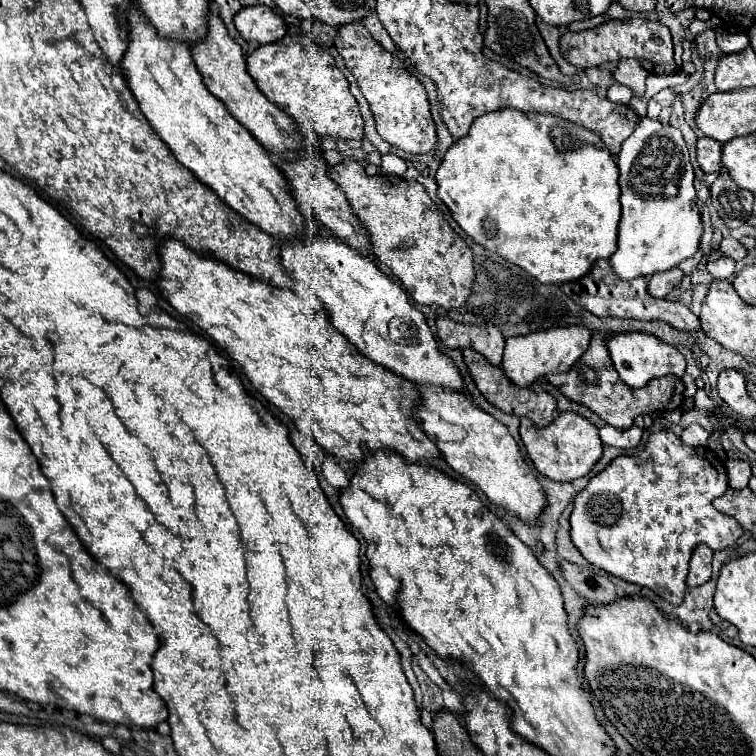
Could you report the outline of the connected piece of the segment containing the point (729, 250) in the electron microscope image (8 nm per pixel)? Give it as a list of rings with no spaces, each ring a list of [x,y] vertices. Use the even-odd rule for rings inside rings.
[[[724,238],[722,240],[722,248],[720,252],[732,260],[742,260],[746,254],[748,254],[748,248],[744,248],[738,240],[732,240],[732,238]]]

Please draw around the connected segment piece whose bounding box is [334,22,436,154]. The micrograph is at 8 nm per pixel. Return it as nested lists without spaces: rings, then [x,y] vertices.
[[[350,22],[338,28],[334,48],[344,58],[346,68],[354,74],[370,112],[376,122],[378,134],[392,146],[410,152],[424,154],[436,146],[436,128],[430,116],[430,104],[426,90],[416,76],[412,76],[404,64],[390,52],[386,52],[362,26],[362,22]]]

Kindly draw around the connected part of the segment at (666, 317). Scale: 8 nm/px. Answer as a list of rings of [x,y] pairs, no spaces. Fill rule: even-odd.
[[[598,260],[590,272],[586,276],[582,276],[576,282],[566,282],[562,284],[562,290],[568,294],[568,298],[572,298],[576,304],[584,306],[586,310],[590,310],[596,316],[610,316],[610,318],[638,318],[638,320],[654,320],[660,318],[664,322],[668,322],[670,326],[674,326],[676,330],[682,332],[700,332],[700,320],[698,316],[694,316],[684,304],[680,302],[666,302],[666,300],[658,300],[652,298],[646,292],[646,278],[636,278],[636,280],[620,280],[614,276],[608,260]]]

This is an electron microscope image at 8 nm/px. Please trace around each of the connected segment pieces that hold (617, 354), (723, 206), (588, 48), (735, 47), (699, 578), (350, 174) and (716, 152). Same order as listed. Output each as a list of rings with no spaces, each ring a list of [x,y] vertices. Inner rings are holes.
[[[622,332],[622,334],[616,334],[616,336],[608,338],[606,348],[608,348],[610,356],[612,356],[614,368],[620,374],[622,382],[632,386],[632,388],[642,388],[642,386],[648,384],[648,380],[660,378],[660,376],[666,376],[666,374],[674,374],[678,378],[684,376],[684,368],[686,368],[684,356],[674,346],[658,340],[652,334]]]
[[[722,172],[716,178],[716,182],[710,188],[710,194],[712,206],[716,208],[718,216],[728,228],[738,228],[750,218],[754,194],[738,188],[728,176],[728,172]]]
[[[634,18],[634,20],[608,20],[592,30],[584,32],[564,32],[560,40],[562,56],[580,68],[592,68],[600,66],[606,62],[620,62],[622,58],[634,58],[642,62],[642,66],[650,74],[672,74],[676,72],[676,62],[674,62],[674,52],[672,52],[672,38],[670,30],[652,20],[644,18]]]
[[[740,32],[740,34],[718,34],[716,42],[724,54],[736,54],[736,52],[742,52],[744,48],[750,46],[748,34],[744,34],[744,32]]]
[[[698,546],[694,552],[692,552],[692,558],[690,558],[690,572],[688,572],[688,580],[686,584],[690,588],[694,586],[702,586],[704,582],[710,580],[710,574],[712,574],[712,550],[708,546]]]
[[[342,160],[340,164],[332,166],[328,170],[328,176],[344,190],[346,200],[354,212],[354,216],[360,220],[362,228],[368,232],[372,240],[372,252],[374,256],[386,264],[394,276],[404,284],[408,294],[416,304],[426,306],[442,306],[446,310],[458,308],[466,302],[472,282],[474,282],[474,268],[472,268],[472,252],[466,246],[466,242],[450,228],[450,224],[442,218],[434,202],[424,192],[422,184],[408,182],[398,176],[368,176],[364,168],[354,160]]]
[[[700,138],[698,140],[696,160],[698,160],[698,164],[700,164],[704,174],[720,172],[720,168],[722,168],[720,154],[722,154],[722,144],[720,142],[716,142],[712,138]]]

